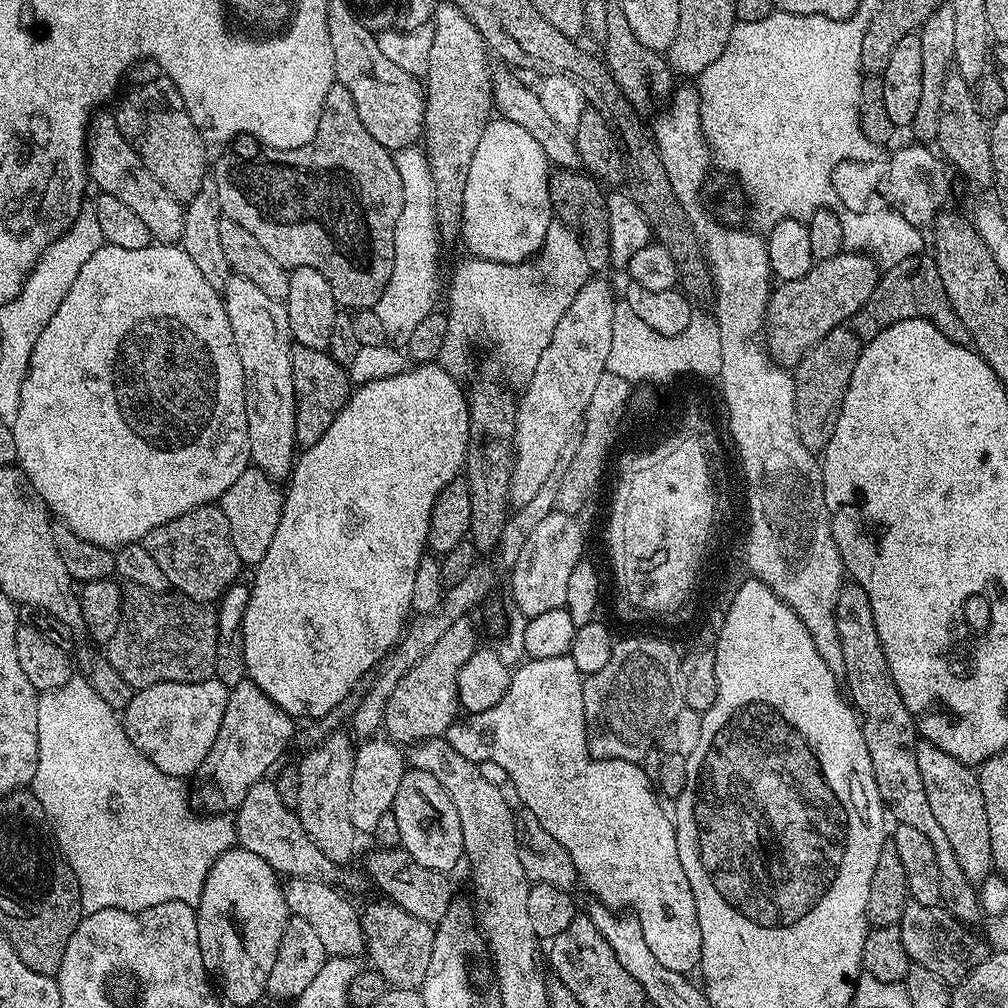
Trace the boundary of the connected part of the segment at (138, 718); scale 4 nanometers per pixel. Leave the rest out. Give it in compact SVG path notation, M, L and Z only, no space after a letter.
M162 682L133 691L129 705L122 712L122 723L132 745L150 758L158 770L167 776L192 778L198 766L202 766L202 758L210 754L214 738L218 738L218 726L222 714L226 714L226 706L216 692L202 693L200 700L204 704L180 704L180 692L182 685L178 682Z

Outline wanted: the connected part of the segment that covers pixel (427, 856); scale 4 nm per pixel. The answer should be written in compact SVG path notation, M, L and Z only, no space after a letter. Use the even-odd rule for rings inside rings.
M405 771L391 811L394 818L398 818L400 847L410 854L410 858L414 858L414 862L422 862L422 866L430 870L451 873L451 868L464 856L462 822L442 782L429 772Z

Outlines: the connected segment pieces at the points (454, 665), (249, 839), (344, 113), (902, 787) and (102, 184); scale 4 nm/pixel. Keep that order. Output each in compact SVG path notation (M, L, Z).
M465 618L454 622L454 626L450 626L450 630L446 630L446 634L442 634L442 638L430 646L422 662L414 665L404 675L402 682L394 686L394 694L390 694L390 702L386 702L382 725L387 739L401 746L415 746L421 740L443 737L458 718L461 711L458 674L478 647L476 628L470 621Z
M265 778L250 786L250 794L246 794L239 808L235 809L236 839L239 847L250 850L252 854L258 854L271 868L285 877L327 877L327 872L333 871L334 868L332 861L326 858L326 854L322 854L322 850L310 838L310 834L306 834L300 817L289 805L288 808L284 805L279 790L270 781L271 779Z
M335 83L330 94L326 94L326 102L322 106L322 118L318 122L318 134L306 146L294 150L278 150L267 148L252 136L238 136L231 141L229 152L224 152L214 160L214 183L218 190L220 211L225 217L238 226L243 226L254 239L266 249L266 254L278 262L278 266L286 269L310 266L318 270L330 282L330 290L334 294L337 305L344 310L372 310L375 309L378 298L382 298L382 290L386 290L386 282L390 282L390 270L394 270L394 226L398 226L398 214L402 214L402 176L398 174L398 166L393 153L384 148L374 138L366 126L362 126L362 118L358 118L358 110L354 110L354 98L350 98L350 90L346 86Z
M854 582L841 584L838 590L836 621L838 639L842 642L842 680L864 726L866 750L870 750L870 762L880 800L896 824L914 826L921 834L926 834L926 838L930 838L930 846L934 846L934 858L938 858L938 886L942 890L940 904L955 920L976 926L980 916L982 917L980 893L977 885L972 884L958 866L958 857L942 831L942 826L938 826L933 812L930 811L930 802L922 786L922 773L918 770L916 720L910 710L906 710L906 702L902 702L898 686L894 686L894 678L890 674L878 630L874 626L874 610L870 610L870 598L866 598L866 590L862 590L862 586Z
M108 110L97 111L90 125L90 143L86 148L88 154L88 175L91 183L100 187L99 191L106 196L120 199L130 206L134 214L142 217L142 222L150 230L153 241L157 244L179 245L184 225L185 205L176 199L142 162L135 147L127 144L124 135L118 130L115 115Z

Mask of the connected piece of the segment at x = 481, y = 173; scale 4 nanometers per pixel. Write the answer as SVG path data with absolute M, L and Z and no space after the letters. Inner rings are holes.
M503 118L489 120L482 139L474 149L474 162L470 162L470 174L466 178L466 194L462 210L460 236L473 257L493 260L503 264L523 264L531 261L541 251L544 239L553 231L554 209L550 202L548 177L550 165L546 150L518 122Z

